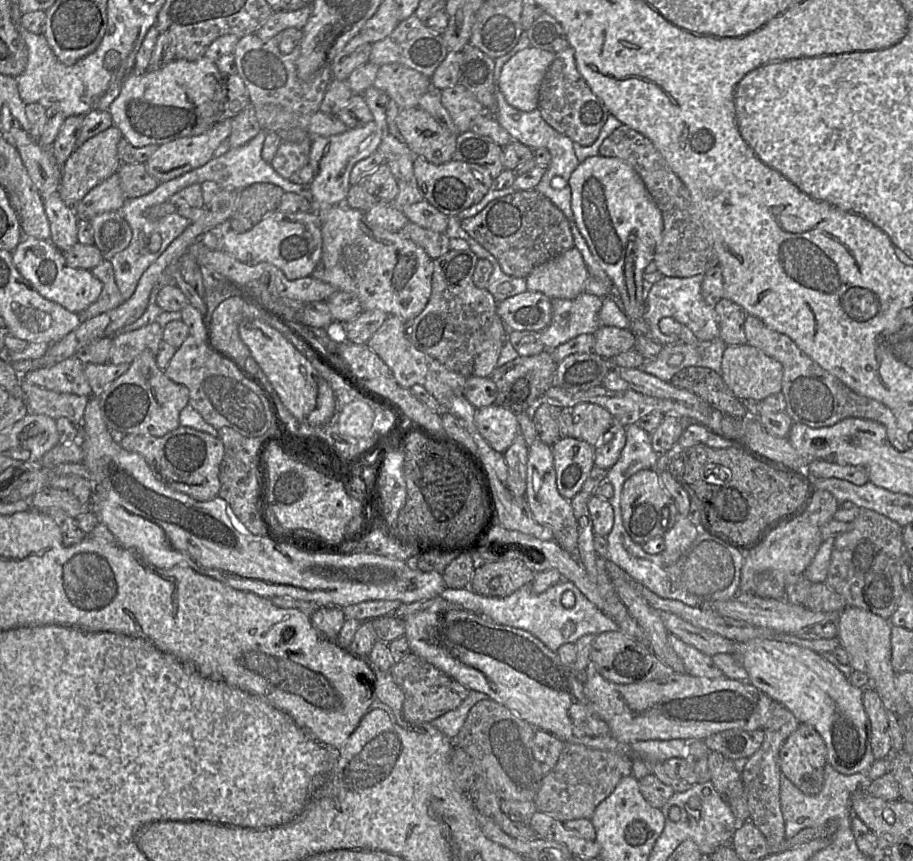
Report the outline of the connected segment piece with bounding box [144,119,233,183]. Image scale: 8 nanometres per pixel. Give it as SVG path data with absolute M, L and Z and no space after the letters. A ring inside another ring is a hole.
M224 119L217 122L210 130L203 134L178 138L159 145L158 149L144 163L147 172L161 183L170 181L205 165L215 157L215 152L222 142L229 138L232 131L232 123L233 119Z

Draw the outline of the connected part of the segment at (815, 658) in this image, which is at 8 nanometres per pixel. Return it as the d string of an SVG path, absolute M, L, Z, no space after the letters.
M753 639L738 644L738 654L747 672L747 681L774 702L782 704L800 723L814 727L827 749L827 763L844 775L865 773L875 763L868 740L868 717L863 706L864 689L853 686L847 676L821 654L795 644L767 639Z

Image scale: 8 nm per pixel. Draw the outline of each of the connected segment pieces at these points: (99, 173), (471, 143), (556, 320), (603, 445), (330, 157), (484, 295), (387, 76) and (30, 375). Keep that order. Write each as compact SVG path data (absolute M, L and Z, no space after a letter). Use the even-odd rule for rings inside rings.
M112 126L77 146L62 165L62 175L58 195L69 206L81 201L100 182L118 172L121 162L117 154L117 144L121 140L120 130Z
M467 131L457 135L452 160L482 166L495 179L504 170L502 156L503 147L491 138Z
M581 293L573 299L552 299L552 317L549 325L539 332L546 351L581 335L594 334L600 327L599 311L603 299Z
M613 420L612 426L604 434L601 442L595 449L595 467L605 471L609 470L619 459L620 453L626 443L626 433L624 425L619 421Z
M371 121L334 136L316 136L310 143L308 165L313 170L309 184L316 207L332 207L344 204L351 187L350 173L359 161L375 153L382 140L382 131Z
M470 249L450 250L432 260L429 300L418 315L404 321L405 335L419 351L465 377L479 376L473 374L478 333L496 315L498 306L490 292L476 287L473 283L478 260L479 257Z
M397 63L379 66L373 87L385 92L401 109L417 107L420 97L432 89L430 77Z
M72 357L48 367L30 370L22 375L23 381L59 393L69 393L78 396L91 396L91 387L84 373L85 364Z

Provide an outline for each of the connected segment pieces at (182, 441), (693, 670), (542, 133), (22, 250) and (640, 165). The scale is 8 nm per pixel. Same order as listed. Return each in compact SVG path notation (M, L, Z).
M180 426L162 437L127 435L120 438L118 443L125 450L143 456L155 475L171 489L198 501L208 501L218 496L219 469L224 456L224 445L218 437Z
M671 634L670 642L683 662L685 668L684 673L705 678L723 677L722 671L715 665L712 656L700 652Z
M497 93L497 107L493 114L496 121L509 133L513 141L520 142L530 148L545 148L551 156L549 166L535 190L548 198L558 207L570 221L573 221L571 209L571 188L569 179L572 172L578 167L580 161L575 155L574 142L567 136L553 129L541 116L536 108L531 112L520 111L507 103L504 96Z
M22 235L21 241L11 252L19 273L45 299L53 301L70 312L80 313L99 298L103 284L89 269L72 268L66 263L64 251L51 240Z
M621 125L602 142L599 156L618 158L632 166L659 208L663 232L653 259L658 272L665 277L690 278L704 275L718 266L713 239L702 224L689 190L648 138L626 125Z

